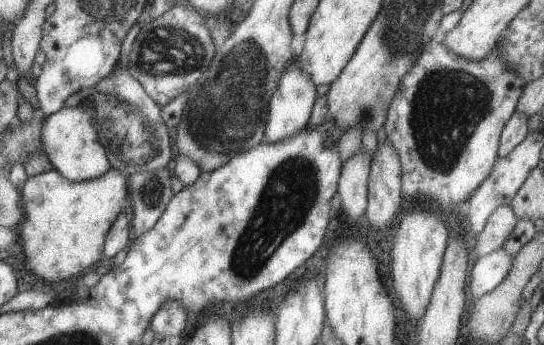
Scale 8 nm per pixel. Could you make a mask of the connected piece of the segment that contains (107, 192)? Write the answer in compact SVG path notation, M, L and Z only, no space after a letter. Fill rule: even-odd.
M53 167L48 171L36 174L35 176L29 176L24 182L23 187L19 189L22 198L24 219L23 222L17 228L17 235L19 237L19 244L21 253L25 256L24 266L29 272L29 275L33 275L38 283L46 283L51 285L53 282L59 282L61 280L71 280L72 275L81 275L83 269L93 265L97 260L102 259L102 250L104 247L104 238L107 231L111 228L111 225L116 221L116 218L120 215L120 212L126 208L128 195L128 177L125 173L110 168L103 173L100 177L95 177L89 180L82 180L79 182L69 182L63 175L60 175Z

